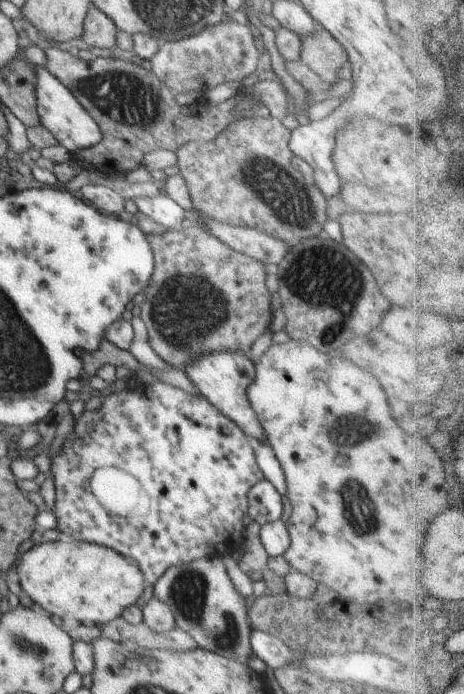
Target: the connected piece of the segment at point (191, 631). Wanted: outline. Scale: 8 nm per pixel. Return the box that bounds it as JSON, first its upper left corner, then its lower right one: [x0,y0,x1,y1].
[153,557,252,662]

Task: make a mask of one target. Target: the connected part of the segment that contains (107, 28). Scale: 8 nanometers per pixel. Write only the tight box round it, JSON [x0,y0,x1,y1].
[80,5,118,48]

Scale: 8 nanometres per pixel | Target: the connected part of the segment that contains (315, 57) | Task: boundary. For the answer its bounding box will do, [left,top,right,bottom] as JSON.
[300,26,348,85]

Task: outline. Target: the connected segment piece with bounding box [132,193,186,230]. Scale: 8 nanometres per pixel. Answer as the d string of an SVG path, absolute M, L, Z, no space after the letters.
M162 193L156 197L132 198L138 211L162 224L169 230L177 230L184 220L184 210L172 200L167 194Z

